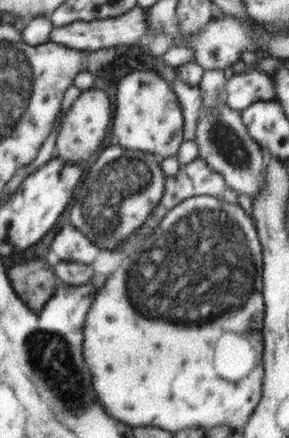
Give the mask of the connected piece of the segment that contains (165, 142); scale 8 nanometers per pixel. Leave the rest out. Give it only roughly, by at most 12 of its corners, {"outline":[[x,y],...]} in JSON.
{"outline":[[155,71],[117,82],[111,134],[158,159],[183,142],[177,96]]}

